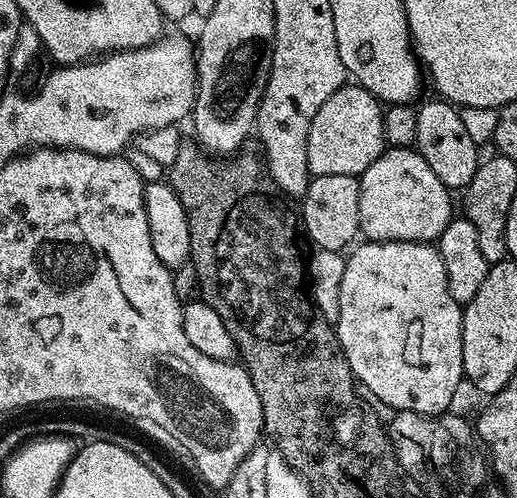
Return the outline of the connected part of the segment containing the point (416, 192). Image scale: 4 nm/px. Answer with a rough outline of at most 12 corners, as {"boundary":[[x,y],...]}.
{"boundary":[[416,151],[381,153],[359,180],[370,241],[433,243],[454,216]]}

